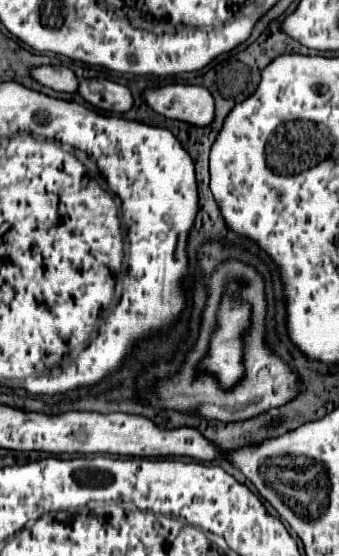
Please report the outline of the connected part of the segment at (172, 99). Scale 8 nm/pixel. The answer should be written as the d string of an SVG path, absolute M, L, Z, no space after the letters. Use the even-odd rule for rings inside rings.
M168 84L146 88L142 100L158 114L174 120L184 120L194 126L206 126L214 118L214 98L204 86Z

